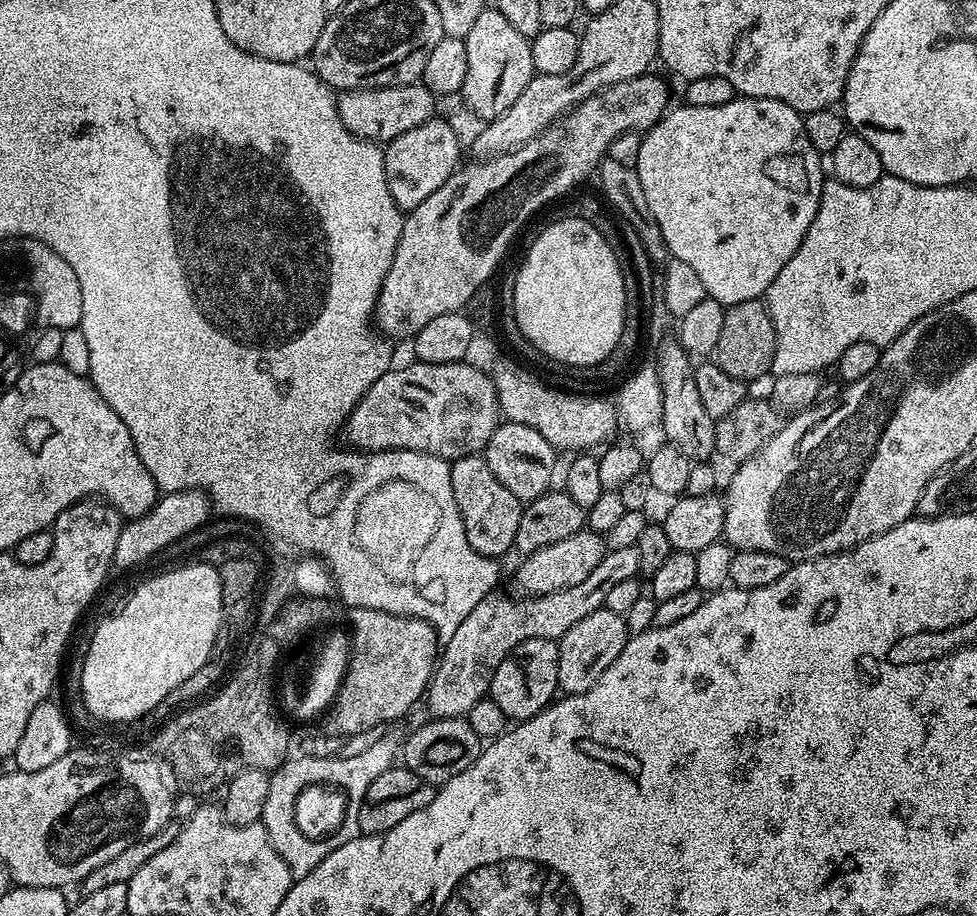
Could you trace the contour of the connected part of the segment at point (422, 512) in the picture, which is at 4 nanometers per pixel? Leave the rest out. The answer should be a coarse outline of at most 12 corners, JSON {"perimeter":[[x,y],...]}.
{"perimeter":[[395,480],[356,515],[364,548],[398,586],[417,580],[442,510]]}

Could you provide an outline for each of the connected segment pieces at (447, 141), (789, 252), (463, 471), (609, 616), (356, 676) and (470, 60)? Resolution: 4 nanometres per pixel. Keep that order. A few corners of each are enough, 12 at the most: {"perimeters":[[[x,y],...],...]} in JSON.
{"perimeters":[[[427,120],[384,148],[386,186],[405,214],[452,177],[460,140]],[[673,107],[636,173],[669,253],[759,300],[824,189],[801,113]],[[483,455],[451,461],[454,502],[470,546],[504,558],[522,501]],[[602,607],[558,641],[558,688],[585,692],[622,654],[629,621]],[[351,609],[348,668],[322,716],[341,738],[421,703],[438,663],[426,620]],[[485,6],[463,42],[465,106],[506,114],[534,75],[529,37]]]}

